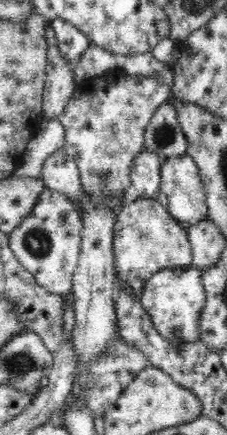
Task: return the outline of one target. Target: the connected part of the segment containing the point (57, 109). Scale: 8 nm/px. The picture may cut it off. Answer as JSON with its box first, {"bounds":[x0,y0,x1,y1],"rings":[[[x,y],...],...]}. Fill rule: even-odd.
{"bounds":[41,23,77,122],"rings":[[[50,23],[46,26],[47,67],[46,80],[43,86],[41,115],[44,122],[59,118],[65,107],[72,101],[77,83],[73,77],[72,66],[57,47],[57,40]]]}

